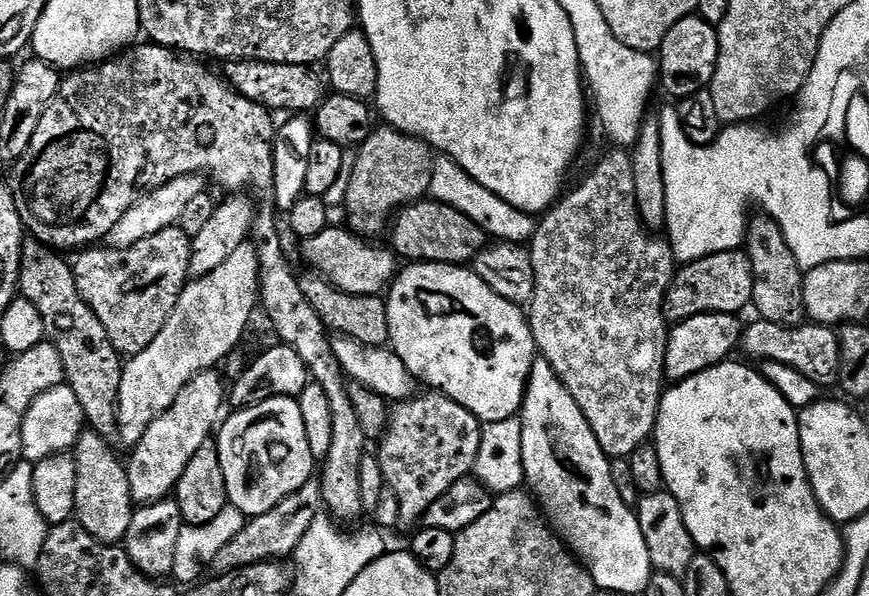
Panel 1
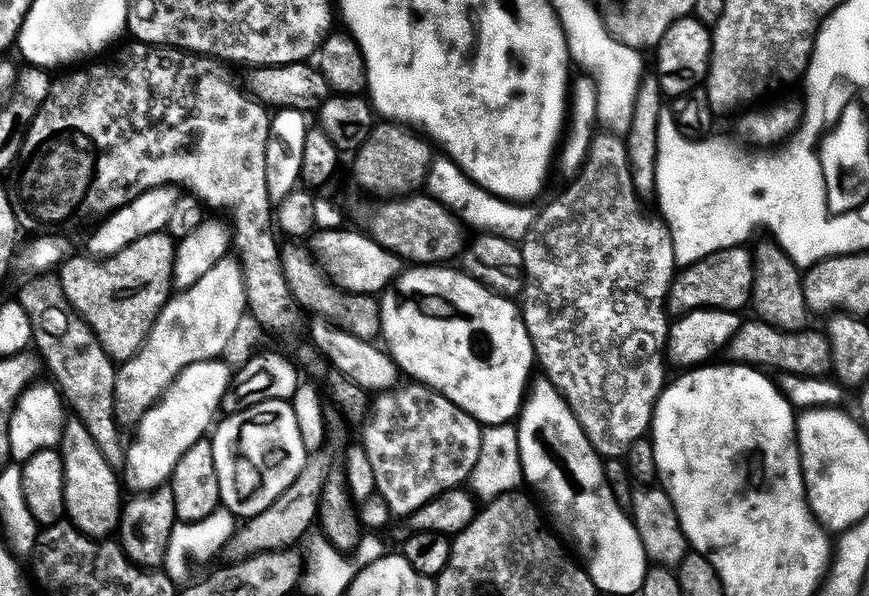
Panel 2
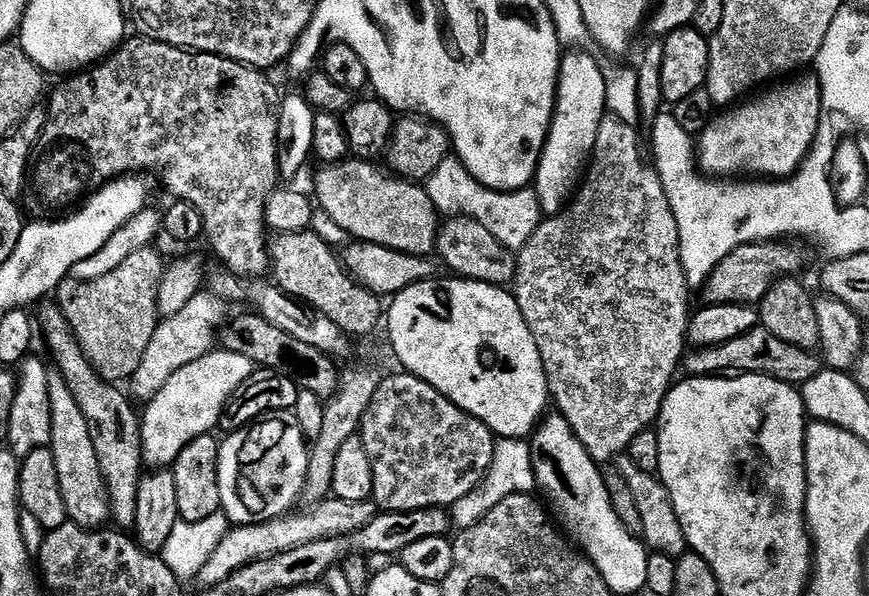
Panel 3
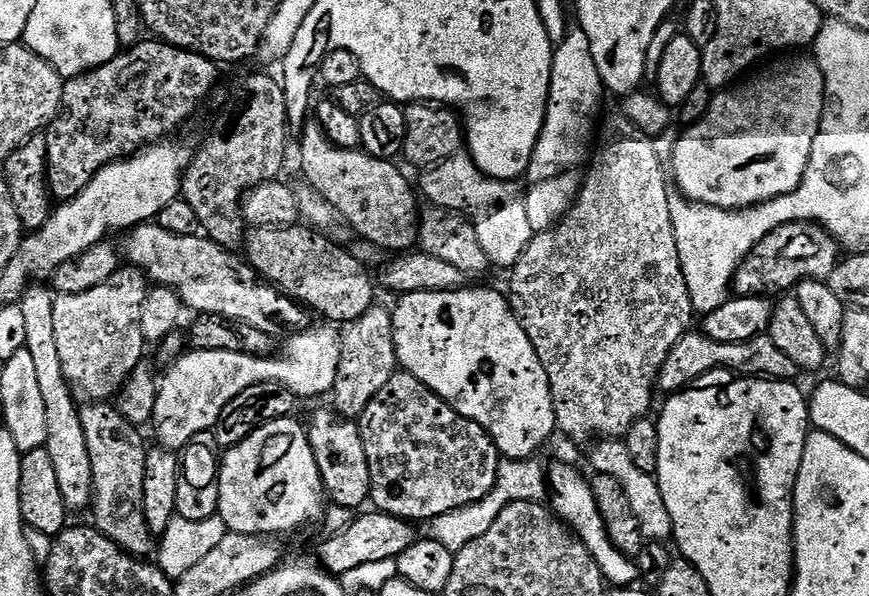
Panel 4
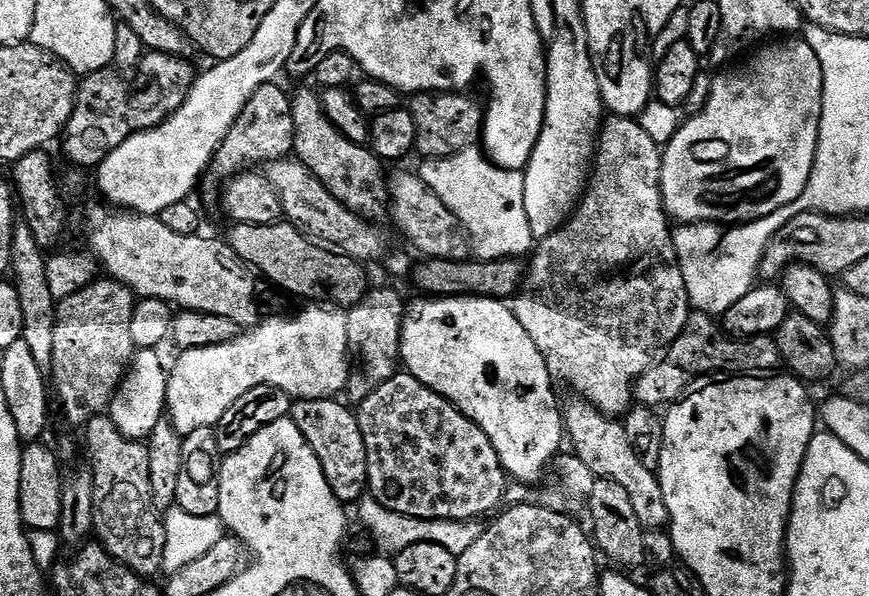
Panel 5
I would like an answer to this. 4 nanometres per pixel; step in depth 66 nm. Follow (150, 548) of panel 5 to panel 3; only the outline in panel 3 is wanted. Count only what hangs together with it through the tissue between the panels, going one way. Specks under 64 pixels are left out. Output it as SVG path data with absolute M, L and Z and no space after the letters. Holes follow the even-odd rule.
M48 303L39 309L41 312L38 324L40 328L44 327L44 338L52 351L51 363L55 371L60 372L62 378L66 378L66 386L70 386L70 391L78 401L78 407L81 408L82 414L86 414L86 426L90 426L90 439L94 442L94 450L98 453L104 481L108 487L108 501L112 507L111 519L117 520L121 529L131 529L138 514L138 482L146 468L140 437L141 417L132 409L133 401L116 389L119 387L113 386L98 375L94 365L88 361L88 355L81 350L68 320L60 311L59 303Z

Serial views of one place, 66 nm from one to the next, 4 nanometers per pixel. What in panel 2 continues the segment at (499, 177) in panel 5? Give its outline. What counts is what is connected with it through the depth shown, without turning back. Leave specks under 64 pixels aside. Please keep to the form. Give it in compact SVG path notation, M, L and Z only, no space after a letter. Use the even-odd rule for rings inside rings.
M440 158L433 159L432 168L428 172L428 183L426 185L427 195L433 196L436 200L440 201L448 208L452 209L456 213L457 217L461 221L467 222L469 225L472 224L485 224L487 231L494 236L506 236L509 240L517 242L523 242L528 237L533 226L535 226L538 219L537 209L532 209L532 206L521 206L519 203L505 203L505 201L488 194L486 195L483 188L479 184L474 183L469 176L467 176L462 169L458 167L451 158Z

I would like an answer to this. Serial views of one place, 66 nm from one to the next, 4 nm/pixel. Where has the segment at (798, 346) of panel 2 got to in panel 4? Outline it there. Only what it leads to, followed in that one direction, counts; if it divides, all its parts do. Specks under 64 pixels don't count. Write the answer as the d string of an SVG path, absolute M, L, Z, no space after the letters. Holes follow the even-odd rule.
M689 331L670 350L666 362L660 371L658 381L659 391L664 394L679 392L691 385L699 376L712 372L715 368L729 368L732 374L755 374L760 378L773 380L793 379L792 372L797 371L797 366L782 352L778 346L774 346L772 339L766 334L758 335L752 340L742 341L740 344L723 344L706 336L703 331Z

